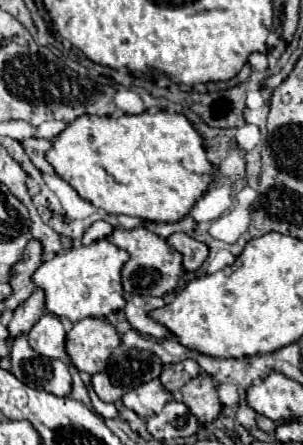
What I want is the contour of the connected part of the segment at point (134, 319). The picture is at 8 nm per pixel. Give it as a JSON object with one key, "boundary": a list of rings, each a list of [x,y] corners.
{"boundary":[[[123,294],[123,298],[127,300],[127,306],[125,306],[125,316],[127,316],[127,322],[139,330],[139,332],[145,332],[149,336],[155,336],[155,338],[163,338],[163,336],[169,336],[171,338],[171,332],[167,328],[163,328],[159,322],[151,320],[147,316],[149,310],[155,310],[155,308],[161,308],[165,302],[163,298],[145,298],[145,304],[143,306],[137,306],[137,302],[133,300],[131,294]]]}

